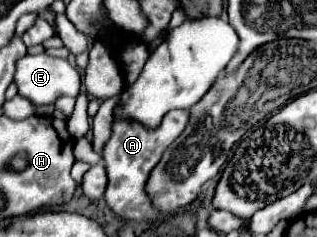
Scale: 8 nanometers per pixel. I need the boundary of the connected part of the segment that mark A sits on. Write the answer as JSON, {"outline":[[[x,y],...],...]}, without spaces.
{"outline":[[[187,109],[169,111],[169,115],[163,117],[161,125],[151,131],[137,121],[113,117],[111,137],[103,145],[103,151],[101,151],[105,169],[107,169],[107,177],[109,177],[107,191],[105,191],[105,201],[107,201],[109,209],[113,209],[117,215],[121,215],[125,219],[133,219],[133,221],[141,221],[141,219],[155,221],[157,219],[159,211],[155,207],[151,207],[151,201],[145,193],[145,181],[147,181],[151,169],[159,163],[163,151],[181,135],[181,131],[187,127],[187,123],[189,123]]]}

